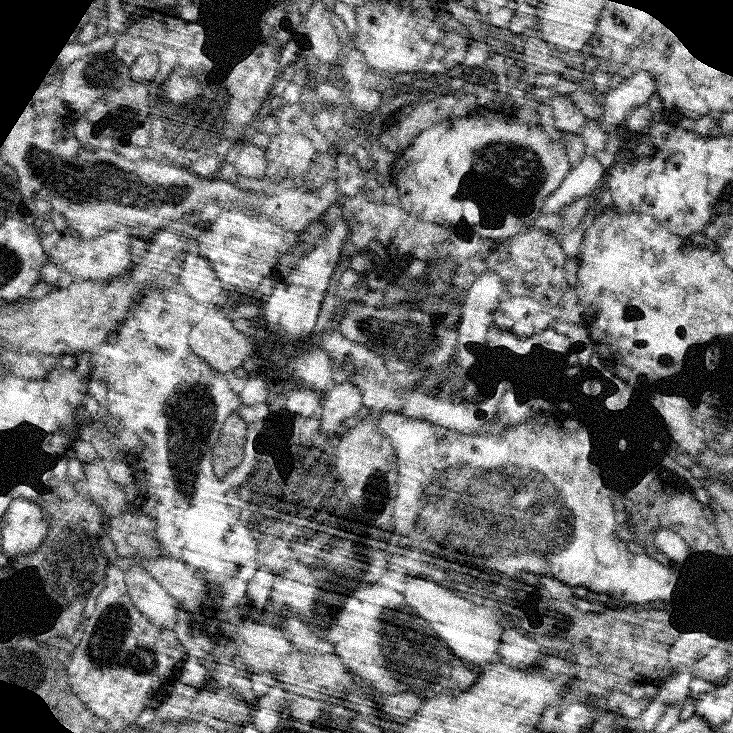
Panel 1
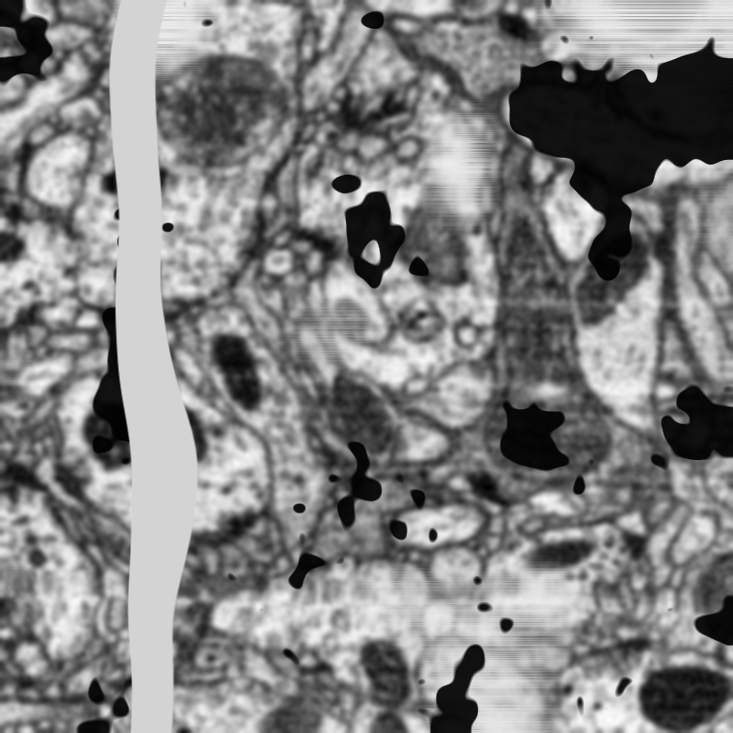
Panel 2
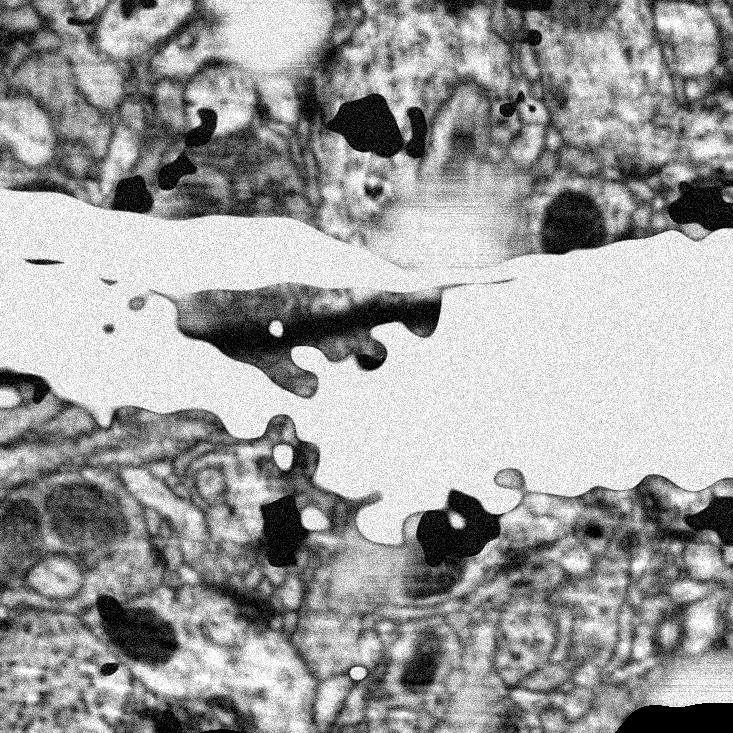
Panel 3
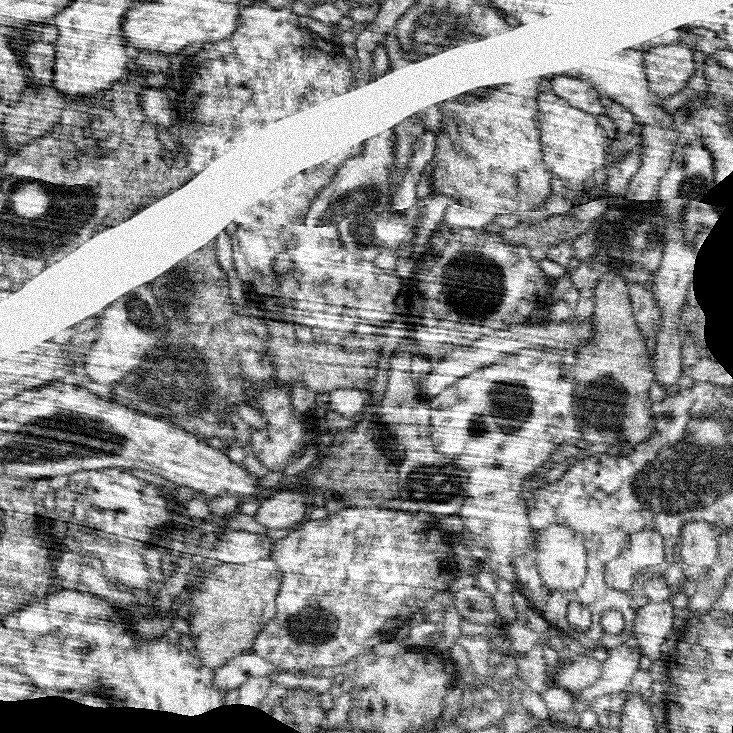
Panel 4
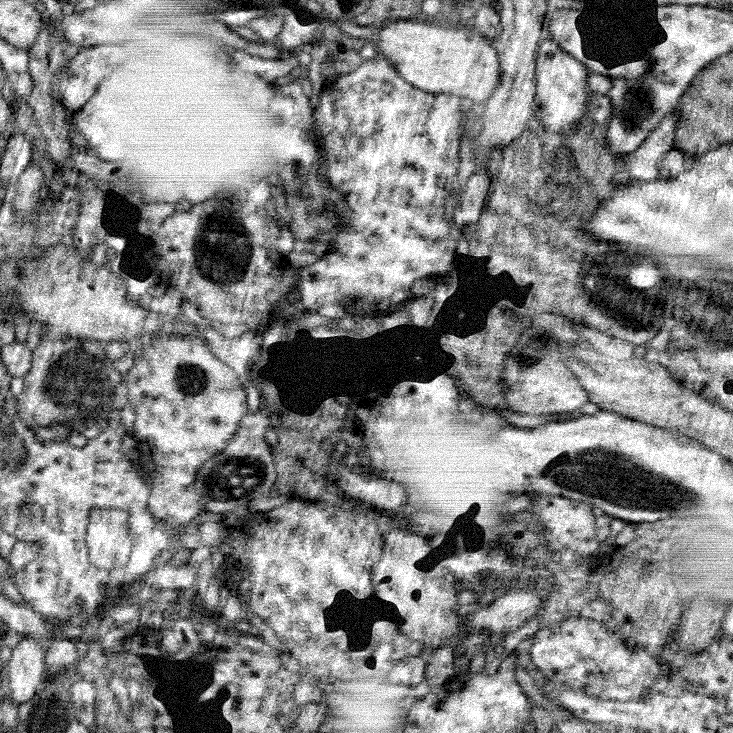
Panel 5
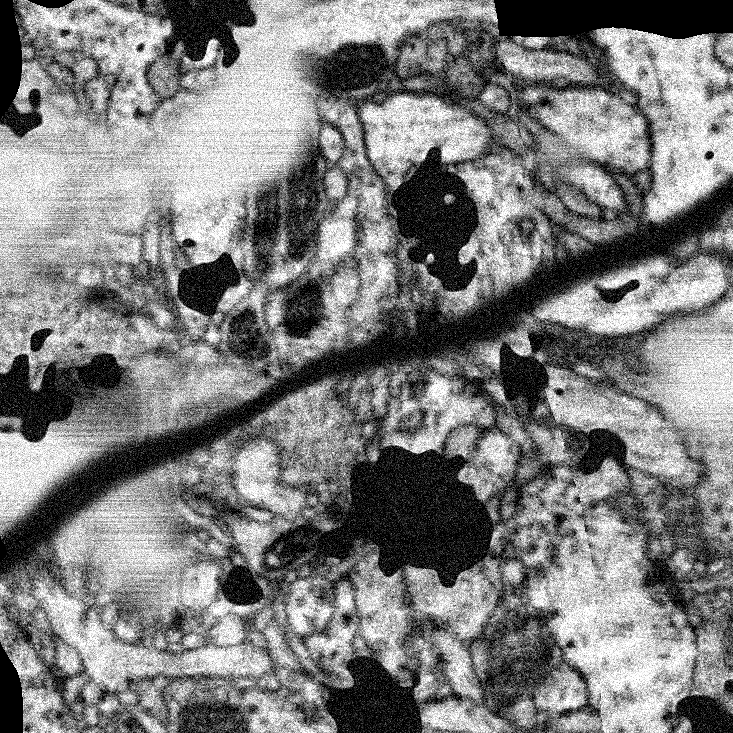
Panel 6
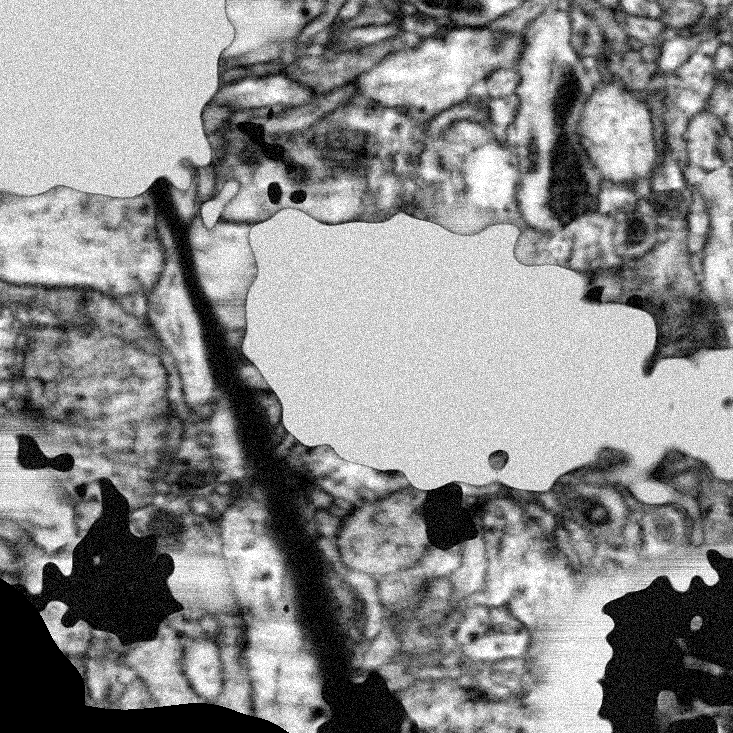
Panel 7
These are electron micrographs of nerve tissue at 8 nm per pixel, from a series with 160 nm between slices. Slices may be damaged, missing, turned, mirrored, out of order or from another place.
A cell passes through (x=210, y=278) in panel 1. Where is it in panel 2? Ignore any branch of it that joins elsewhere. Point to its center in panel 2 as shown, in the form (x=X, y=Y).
(x=437, y=619)

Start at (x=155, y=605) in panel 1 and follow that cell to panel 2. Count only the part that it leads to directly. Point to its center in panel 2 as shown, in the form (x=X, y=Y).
(x=699, y=531)

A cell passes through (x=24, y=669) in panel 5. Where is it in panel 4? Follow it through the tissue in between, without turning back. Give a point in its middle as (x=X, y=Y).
(x=638, y=730)

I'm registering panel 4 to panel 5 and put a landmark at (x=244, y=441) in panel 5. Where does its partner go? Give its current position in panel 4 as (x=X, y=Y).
(x=433, y=448)

